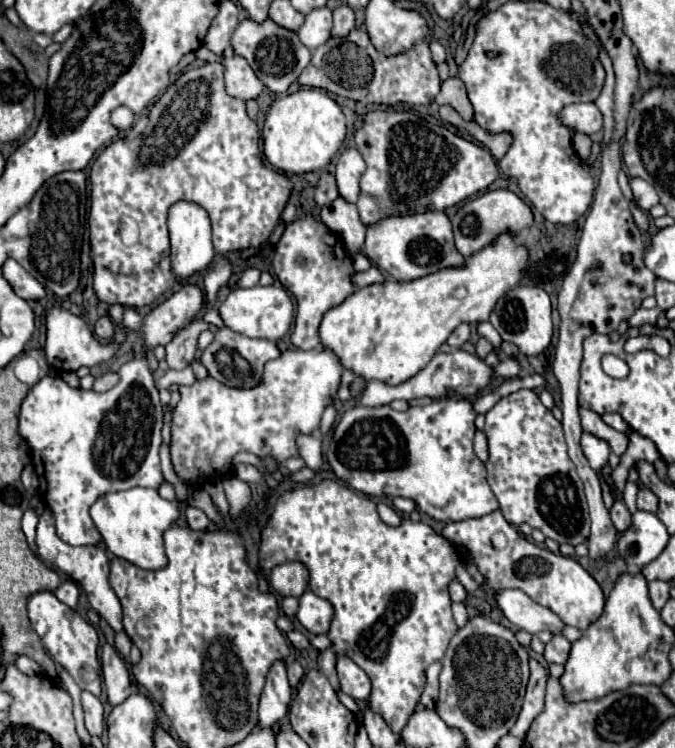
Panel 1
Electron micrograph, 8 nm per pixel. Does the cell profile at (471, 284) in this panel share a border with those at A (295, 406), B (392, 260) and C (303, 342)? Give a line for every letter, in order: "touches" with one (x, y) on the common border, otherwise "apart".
A: touches (334, 355)
B: touches (426, 275)
C: touches (326, 311)

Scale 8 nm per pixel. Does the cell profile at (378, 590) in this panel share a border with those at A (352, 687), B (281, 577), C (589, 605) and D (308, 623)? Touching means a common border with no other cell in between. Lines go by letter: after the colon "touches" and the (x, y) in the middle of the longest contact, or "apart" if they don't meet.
A: touches (358, 667)
B: touches (296, 561)
C: touches (452, 545)
D: touches (330, 603)

